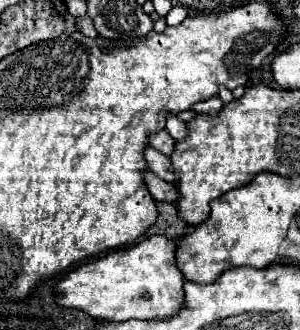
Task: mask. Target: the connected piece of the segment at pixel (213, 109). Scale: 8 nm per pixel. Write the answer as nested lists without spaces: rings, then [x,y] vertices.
[[[214,96],[210,100],[204,100],[204,102],[198,102],[198,104],[192,106],[192,110],[196,114],[208,114],[208,116],[216,116],[220,112],[220,108],[222,108],[222,100],[218,96]]]

